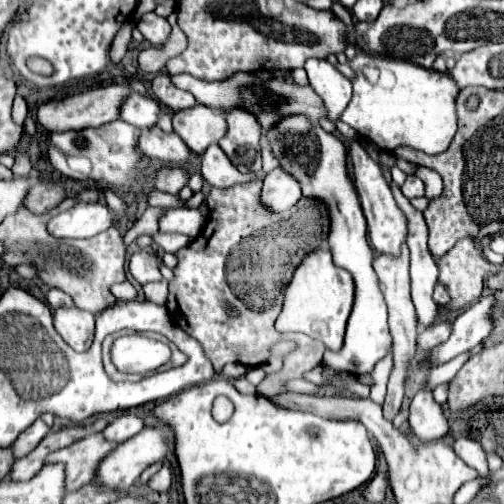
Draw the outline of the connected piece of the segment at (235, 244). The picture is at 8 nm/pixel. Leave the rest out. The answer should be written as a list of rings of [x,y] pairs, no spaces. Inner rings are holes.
[[[261,181],[233,185],[227,189],[211,189],[205,201],[209,207],[209,221],[203,233],[197,239],[193,239],[193,243],[175,253],[179,265],[175,267],[175,279],[168,286],[168,310],[180,312],[179,309],[183,309],[183,315],[187,319],[187,332],[201,343],[207,359],[213,363],[217,373],[221,373],[223,365],[227,363],[243,363],[247,367],[255,367],[269,359],[269,347],[283,339],[283,335],[273,325],[281,309],[281,287],[287,281],[285,273],[291,273],[307,251],[325,245],[327,237],[325,219],[321,213],[323,203],[301,199],[287,213],[263,213],[263,209],[259,209],[259,193]],[[229,263],[233,263],[233,277],[227,273]],[[225,303],[231,303],[239,315],[229,317]]]

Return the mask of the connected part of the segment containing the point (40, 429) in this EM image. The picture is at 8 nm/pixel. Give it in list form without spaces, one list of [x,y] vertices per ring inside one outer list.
[[[37,419],[31,427],[27,427],[27,431],[23,431],[23,433],[13,441],[13,445],[9,447],[11,453],[13,453],[13,459],[21,459],[21,457],[25,457],[27,453],[31,453],[31,451],[39,445],[39,441],[47,435],[47,431],[49,431],[49,427],[47,427],[41,419]]]

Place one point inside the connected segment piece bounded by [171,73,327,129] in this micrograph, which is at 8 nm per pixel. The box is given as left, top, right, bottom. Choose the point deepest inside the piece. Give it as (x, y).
(269, 100)

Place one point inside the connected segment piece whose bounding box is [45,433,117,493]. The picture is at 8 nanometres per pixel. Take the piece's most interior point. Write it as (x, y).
(81, 458)

